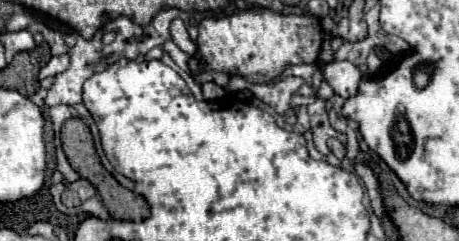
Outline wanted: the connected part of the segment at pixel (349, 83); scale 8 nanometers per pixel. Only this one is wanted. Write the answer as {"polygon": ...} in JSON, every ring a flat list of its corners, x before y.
{"polygon":[[330,62,322,66,324,80,334,88,334,92,342,98,350,98,358,94,358,86,364,80,364,74,352,62]]}

